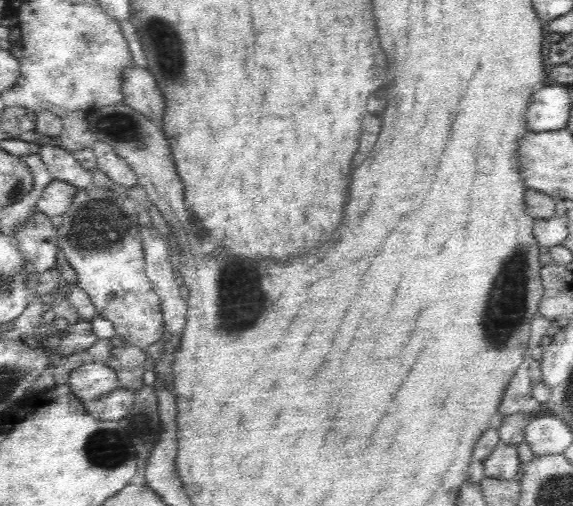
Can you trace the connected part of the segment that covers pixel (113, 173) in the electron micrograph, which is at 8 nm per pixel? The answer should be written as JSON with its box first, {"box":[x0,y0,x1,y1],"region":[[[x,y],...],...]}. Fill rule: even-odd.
{"box":[92,140,138,188],"region":[[[96,140],[92,146],[93,154],[96,158],[98,169],[114,183],[132,188],[138,185],[137,177],[130,169],[128,163],[105,142]]]}

